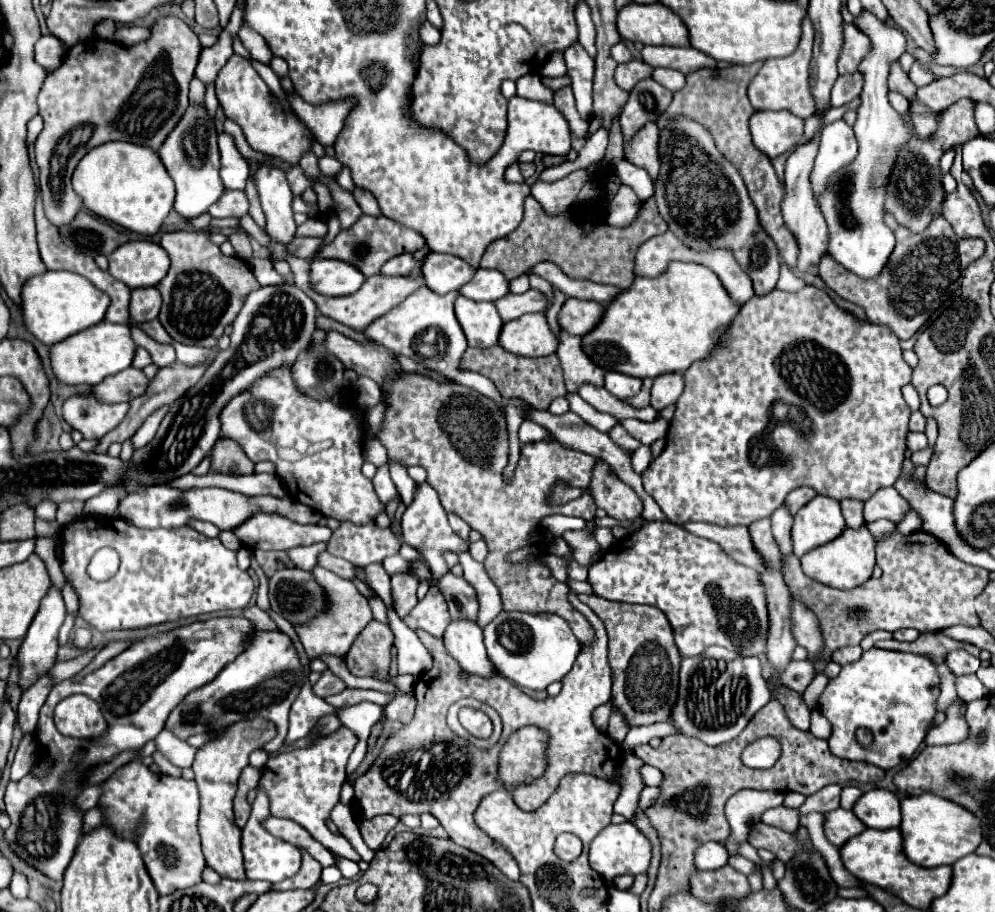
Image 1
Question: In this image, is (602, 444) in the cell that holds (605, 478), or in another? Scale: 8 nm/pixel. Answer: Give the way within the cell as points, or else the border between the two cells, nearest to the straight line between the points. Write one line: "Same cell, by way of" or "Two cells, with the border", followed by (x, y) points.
Two cells, with the border (597, 459), (605, 460), (618, 475), (618, 478), (629, 484), (642, 499), (644, 511), (641, 519)

